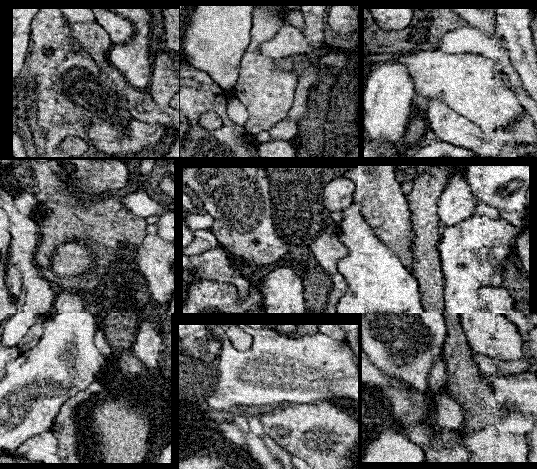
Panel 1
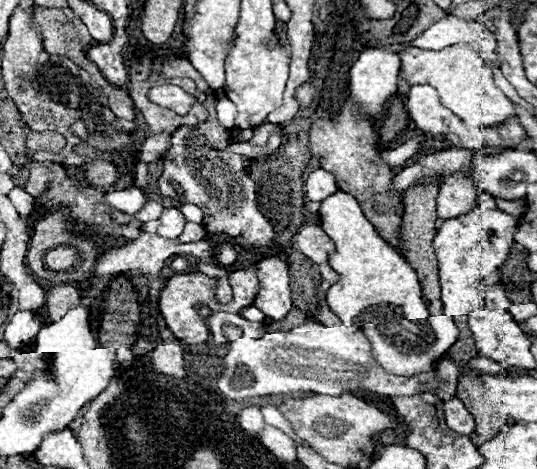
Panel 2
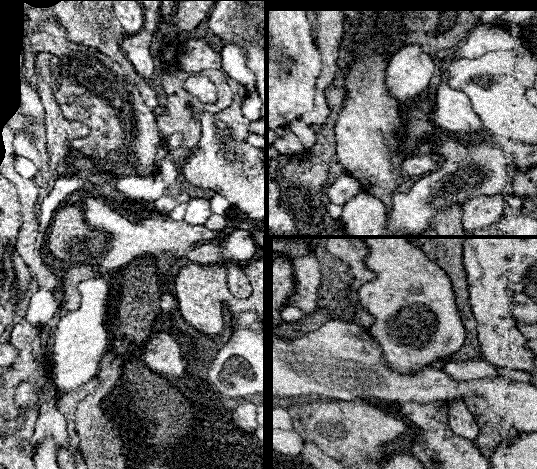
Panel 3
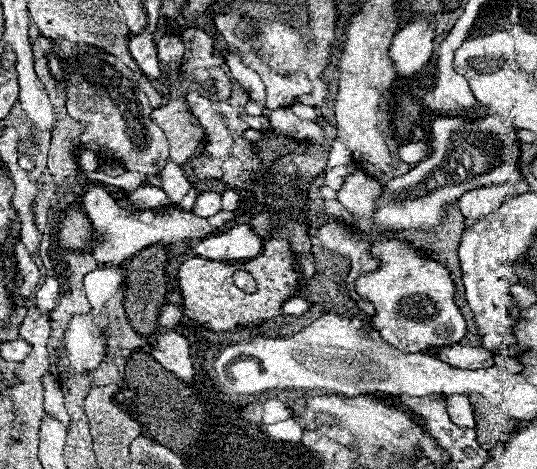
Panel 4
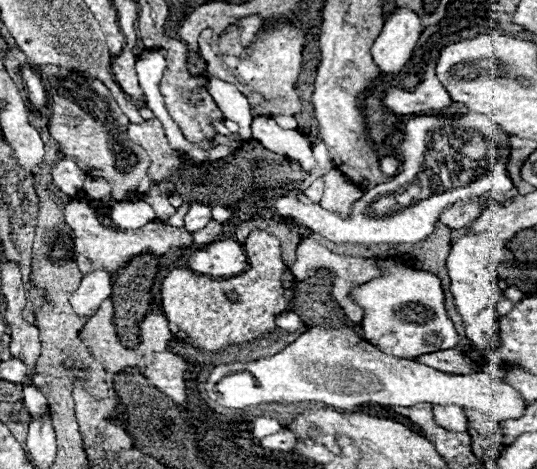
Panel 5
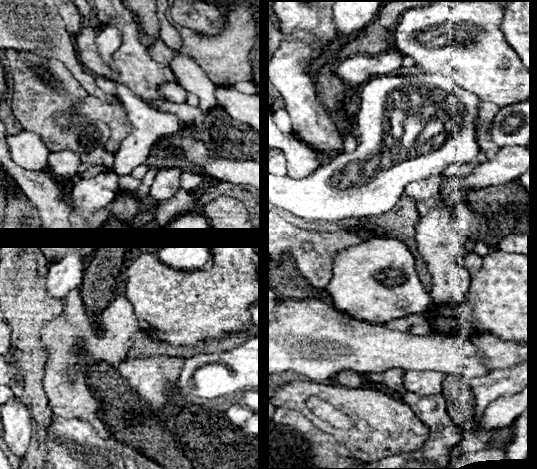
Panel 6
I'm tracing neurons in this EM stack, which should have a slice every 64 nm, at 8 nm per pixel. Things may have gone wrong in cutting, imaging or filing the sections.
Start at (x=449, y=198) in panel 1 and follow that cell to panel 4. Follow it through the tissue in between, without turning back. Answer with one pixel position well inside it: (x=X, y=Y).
(x=476, y=202)

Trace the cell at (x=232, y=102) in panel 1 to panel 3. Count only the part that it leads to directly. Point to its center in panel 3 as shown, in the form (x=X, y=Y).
(x=252, y=108)

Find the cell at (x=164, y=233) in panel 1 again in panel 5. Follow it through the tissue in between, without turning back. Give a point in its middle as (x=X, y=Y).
(x=198, y=216)

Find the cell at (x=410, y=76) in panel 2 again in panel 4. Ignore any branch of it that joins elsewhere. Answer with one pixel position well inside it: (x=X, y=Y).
(x=497, y=68)

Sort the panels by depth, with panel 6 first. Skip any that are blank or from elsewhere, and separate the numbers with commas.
6, 5, 4, 3, 2, 1

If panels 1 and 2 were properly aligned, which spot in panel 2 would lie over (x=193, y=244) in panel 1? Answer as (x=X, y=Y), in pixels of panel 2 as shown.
(x=179, y=235)

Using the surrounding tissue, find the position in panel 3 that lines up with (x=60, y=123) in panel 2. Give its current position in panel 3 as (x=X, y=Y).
(x=86, y=108)

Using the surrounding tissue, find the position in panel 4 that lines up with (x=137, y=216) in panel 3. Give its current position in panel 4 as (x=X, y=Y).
(x=142, y=211)

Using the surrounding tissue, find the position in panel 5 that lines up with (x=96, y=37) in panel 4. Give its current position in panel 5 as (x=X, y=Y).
(x=75, y=55)

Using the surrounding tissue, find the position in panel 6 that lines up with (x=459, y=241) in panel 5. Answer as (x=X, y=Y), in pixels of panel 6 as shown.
(x=425, y=206)

